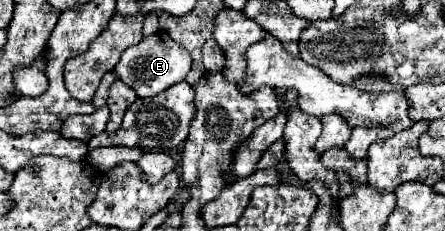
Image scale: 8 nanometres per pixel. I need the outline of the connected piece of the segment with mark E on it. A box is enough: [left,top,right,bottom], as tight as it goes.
[113,31,191,97]

